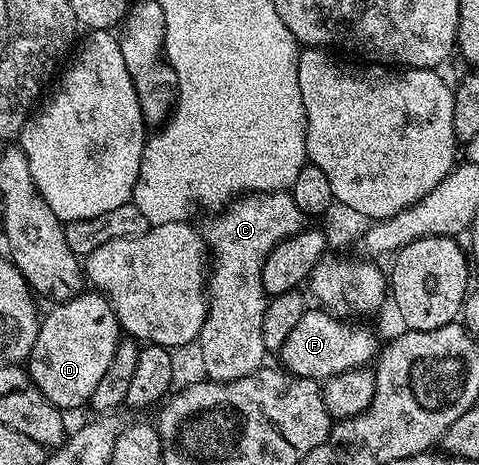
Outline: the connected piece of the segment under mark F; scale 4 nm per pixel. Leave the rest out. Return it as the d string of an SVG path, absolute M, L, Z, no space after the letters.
M322 308L314 309L304 309L301 320L293 328L293 332L289 332L283 347L277 351L277 358L283 361L280 362L282 369L288 374L326 380L346 370L366 367L376 357L381 342L375 339L375 334L369 327L363 326L367 324L336 318Z

